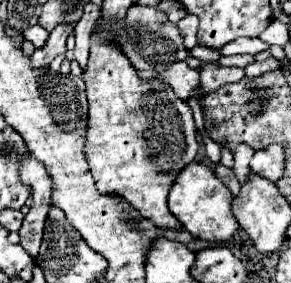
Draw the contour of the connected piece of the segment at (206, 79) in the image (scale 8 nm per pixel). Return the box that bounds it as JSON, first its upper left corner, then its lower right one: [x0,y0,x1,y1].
[201,62,245,92]

